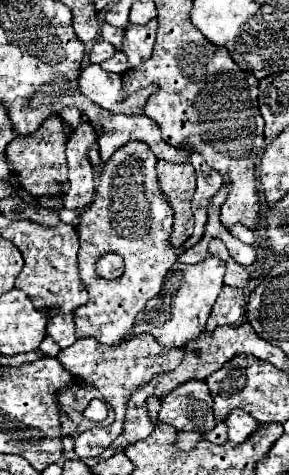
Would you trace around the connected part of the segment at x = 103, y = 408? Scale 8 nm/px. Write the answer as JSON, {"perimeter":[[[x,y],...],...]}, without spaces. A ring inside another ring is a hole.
{"perimeter":[[[92,400],[92,406],[88,406],[84,410],[84,416],[90,420],[96,420],[96,422],[102,422],[108,416],[108,406],[102,400]]]}

